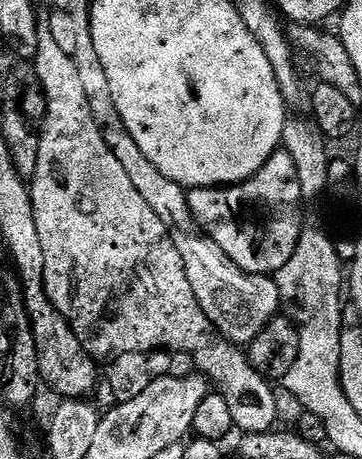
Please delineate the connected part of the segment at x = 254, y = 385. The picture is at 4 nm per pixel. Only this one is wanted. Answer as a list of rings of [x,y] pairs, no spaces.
[[[43,21],[39,24],[39,40],[37,41],[37,53],[33,64],[35,79],[37,83],[43,86],[43,95],[47,98],[47,116],[43,119],[43,131],[38,132],[40,153],[37,158],[36,173],[29,179],[29,190],[33,201],[33,217],[37,221],[37,237],[41,237],[41,253],[45,253],[43,284],[47,290],[49,301],[53,301],[53,305],[63,314],[65,321],[81,341],[81,345],[96,360],[102,361],[104,359],[104,361],[107,361],[121,353],[137,353],[138,351],[150,353],[160,349],[172,353],[176,351],[189,353],[195,358],[196,368],[207,376],[210,386],[221,397],[225,397],[229,410],[233,412],[233,421],[236,428],[243,435],[265,433],[272,430],[279,423],[277,397],[272,380],[266,379],[261,373],[257,373],[257,369],[253,369],[251,364],[247,362],[246,354],[236,344],[229,342],[223,335],[219,334],[211,326],[209,317],[205,317],[205,313],[193,293],[193,285],[189,285],[181,247],[174,243],[176,240],[169,234],[169,229],[163,224],[161,217],[157,217],[157,213],[153,213],[153,209],[149,209],[149,201],[145,201],[145,197],[141,197],[141,193],[137,193],[137,188],[133,186],[133,180],[125,174],[121,161],[117,161],[117,157],[113,157],[113,149],[109,149],[109,145],[105,145],[101,129],[97,125],[97,121],[93,121],[93,109],[89,109],[89,101],[85,98],[85,88],[77,73],[75,56],[65,53],[65,49],[61,49],[61,45],[57,45],[57,40],[53,38],[51,32],[50,22]]]

